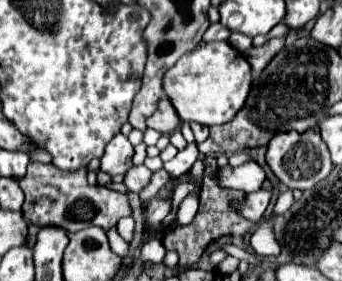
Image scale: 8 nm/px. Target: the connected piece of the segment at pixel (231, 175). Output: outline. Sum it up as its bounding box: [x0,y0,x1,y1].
[214,159,266,193]

